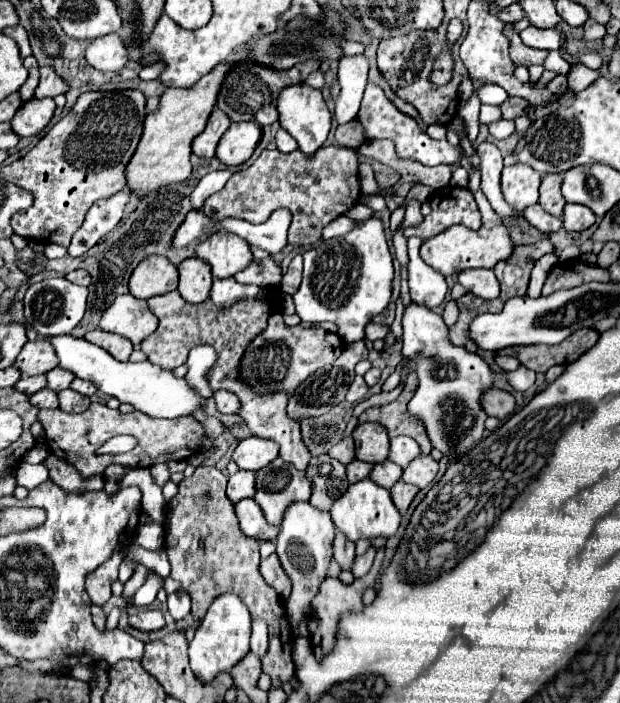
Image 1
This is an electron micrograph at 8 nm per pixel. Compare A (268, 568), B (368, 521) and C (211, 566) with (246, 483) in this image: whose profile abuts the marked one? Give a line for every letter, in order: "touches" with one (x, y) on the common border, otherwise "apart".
A: apart
B: apart
C: touches (227, 494)

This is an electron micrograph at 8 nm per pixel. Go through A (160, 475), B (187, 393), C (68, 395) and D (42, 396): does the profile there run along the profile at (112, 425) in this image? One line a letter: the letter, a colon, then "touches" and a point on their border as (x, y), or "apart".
A: touches (157, 463)
B: touches (160, 418)
C: touches (75, 412)
D: touches (48, 408)

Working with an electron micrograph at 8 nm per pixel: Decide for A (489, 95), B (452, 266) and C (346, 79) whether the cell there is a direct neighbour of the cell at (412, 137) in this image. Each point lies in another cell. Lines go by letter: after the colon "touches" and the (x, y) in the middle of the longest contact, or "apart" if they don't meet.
A: apart
B: touches (461, 155)
C: touches (361, 100)

